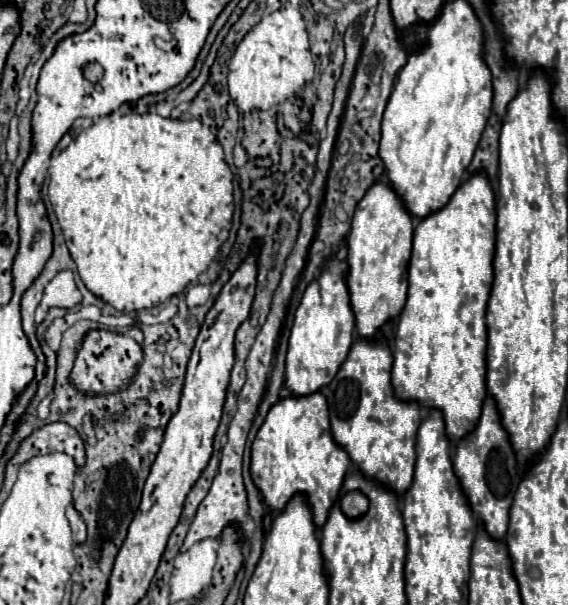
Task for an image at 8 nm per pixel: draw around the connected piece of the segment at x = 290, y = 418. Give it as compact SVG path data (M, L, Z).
M314 392L312 396L288 394L268 410L252 444L250 472L272 510L282 510L296 492L302 492L308 496L316 526L324 526L348 470L350 456L334 442L328 404L322 392Z

